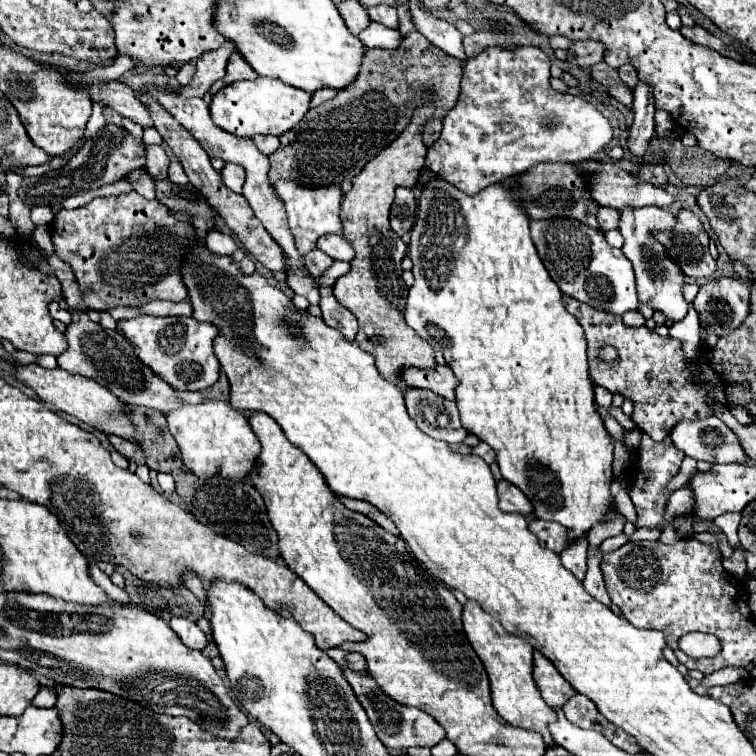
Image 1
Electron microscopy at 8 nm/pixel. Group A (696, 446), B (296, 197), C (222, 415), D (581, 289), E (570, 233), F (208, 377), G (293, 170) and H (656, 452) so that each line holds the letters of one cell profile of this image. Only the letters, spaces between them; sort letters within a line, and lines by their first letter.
A
B
C
D E
F
G
H

